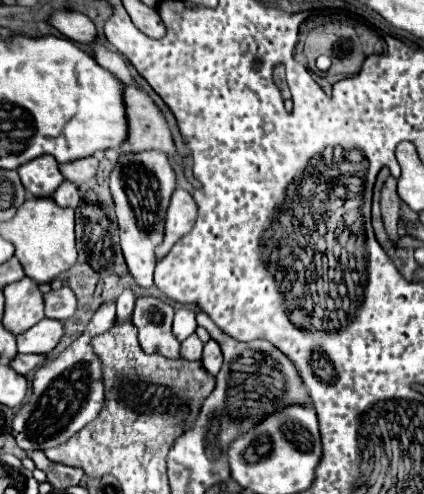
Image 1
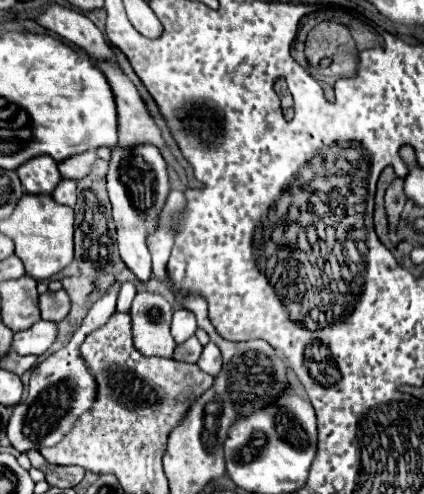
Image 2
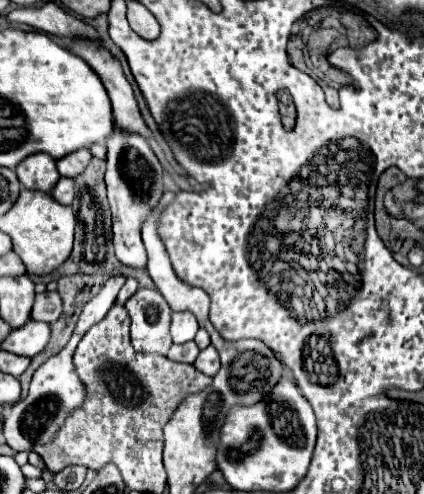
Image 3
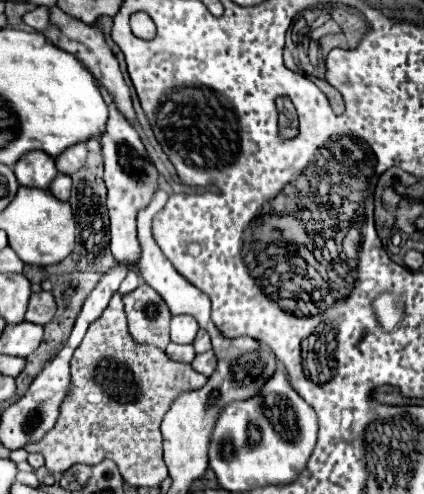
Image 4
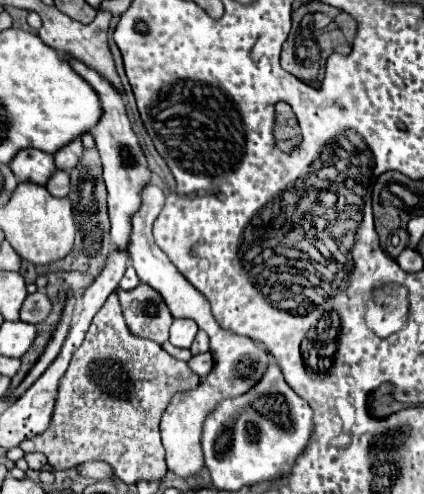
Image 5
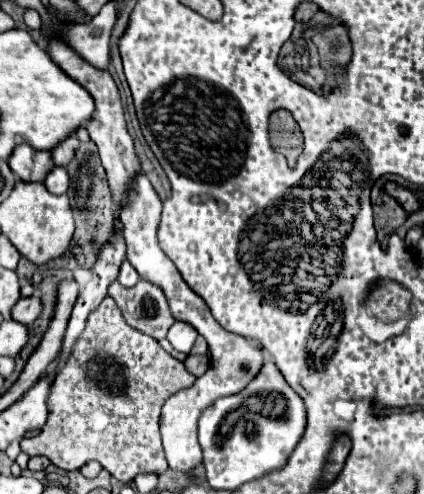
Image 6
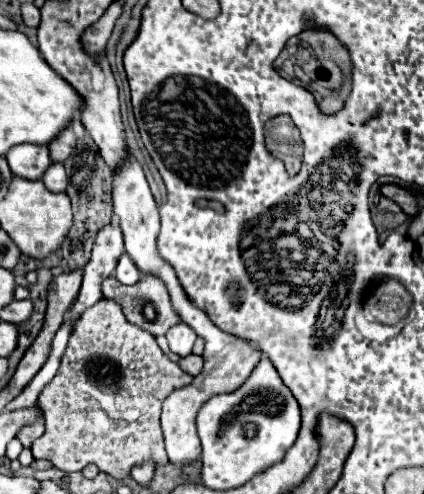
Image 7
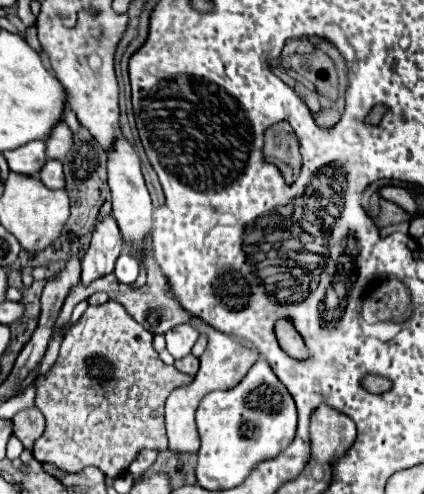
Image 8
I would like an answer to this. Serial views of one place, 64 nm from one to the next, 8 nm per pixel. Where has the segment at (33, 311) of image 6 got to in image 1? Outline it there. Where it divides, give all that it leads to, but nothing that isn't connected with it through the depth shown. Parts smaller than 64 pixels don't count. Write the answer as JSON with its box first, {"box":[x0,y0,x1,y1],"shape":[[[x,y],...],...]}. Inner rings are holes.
{"box":[44,286,78,322],"shape":[[[68,286],[48,292],[44,296],[44,302],[46,302],[46,316],[62,320],[62,322],[68,320],[76,312],[76,306],[78,306],[76,294]]]}

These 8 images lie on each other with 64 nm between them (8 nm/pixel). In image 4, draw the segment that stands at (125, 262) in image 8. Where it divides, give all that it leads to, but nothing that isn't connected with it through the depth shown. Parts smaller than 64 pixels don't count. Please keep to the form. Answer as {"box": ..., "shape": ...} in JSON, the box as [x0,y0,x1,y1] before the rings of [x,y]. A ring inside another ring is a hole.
{"box":[120,272,140,296],"shape":[[[128,272],[128,276],[126,276],[126,280],[122,282],[122,286],[120,286],[120,296],[124,296],[124,294],[130,294],[132,290],[136,290],[140,286],[140,280],[138,280],[138,276],[136,276],[136,272]]]}

